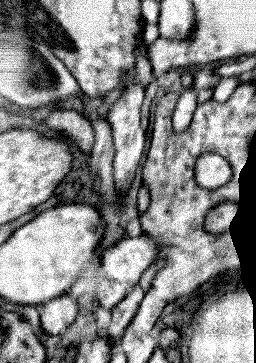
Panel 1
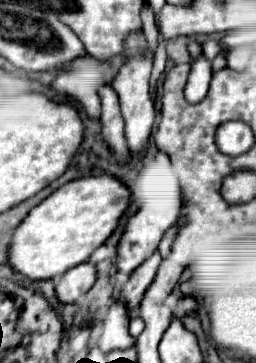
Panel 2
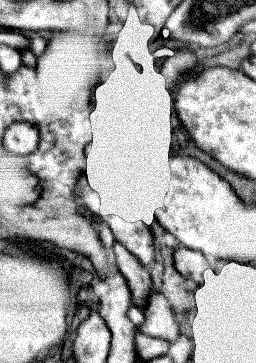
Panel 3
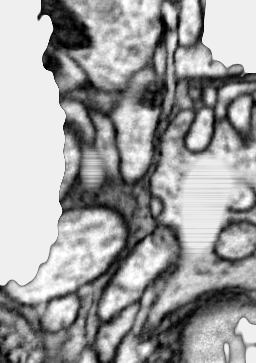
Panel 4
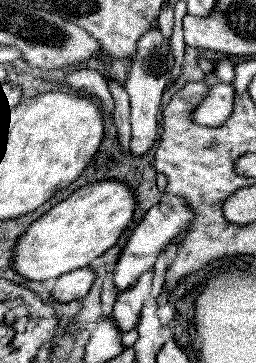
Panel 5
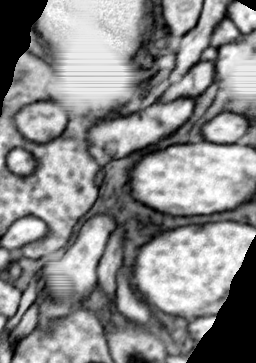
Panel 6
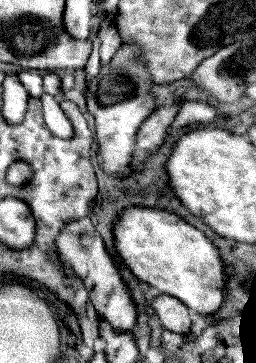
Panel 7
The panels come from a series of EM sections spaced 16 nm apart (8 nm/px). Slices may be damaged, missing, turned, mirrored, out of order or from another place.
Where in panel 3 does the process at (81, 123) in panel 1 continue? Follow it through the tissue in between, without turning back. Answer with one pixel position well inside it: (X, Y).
(181, 62)

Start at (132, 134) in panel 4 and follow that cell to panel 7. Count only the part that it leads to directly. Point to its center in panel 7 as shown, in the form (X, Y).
(115, 97)

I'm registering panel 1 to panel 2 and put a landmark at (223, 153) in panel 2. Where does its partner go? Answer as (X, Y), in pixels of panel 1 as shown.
(203, 187)

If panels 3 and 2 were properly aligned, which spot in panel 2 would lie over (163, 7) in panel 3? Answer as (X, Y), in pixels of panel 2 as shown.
(80, 24)

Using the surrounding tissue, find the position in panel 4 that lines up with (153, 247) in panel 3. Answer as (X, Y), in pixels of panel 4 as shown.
(99, 300)

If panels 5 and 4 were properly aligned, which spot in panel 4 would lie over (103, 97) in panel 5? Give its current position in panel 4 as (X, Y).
(82, 124)

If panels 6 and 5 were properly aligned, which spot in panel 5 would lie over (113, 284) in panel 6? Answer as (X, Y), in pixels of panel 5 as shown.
(111, 90)

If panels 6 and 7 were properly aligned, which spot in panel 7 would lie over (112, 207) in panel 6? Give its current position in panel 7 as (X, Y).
(117, 188)

